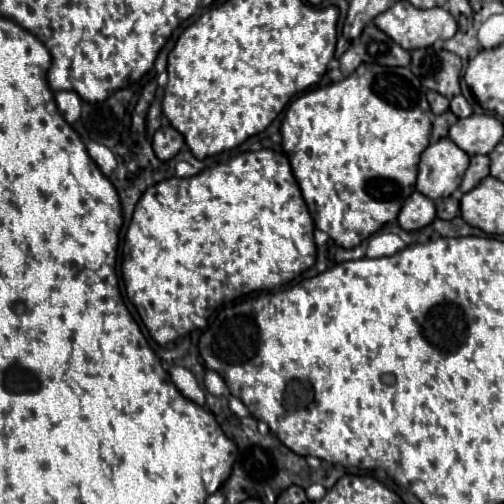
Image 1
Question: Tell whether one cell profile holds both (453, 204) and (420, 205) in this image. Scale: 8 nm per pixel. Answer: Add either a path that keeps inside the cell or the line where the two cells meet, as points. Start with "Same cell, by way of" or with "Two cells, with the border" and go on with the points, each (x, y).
Two cells, with the border (435, 201), (437, 218)

